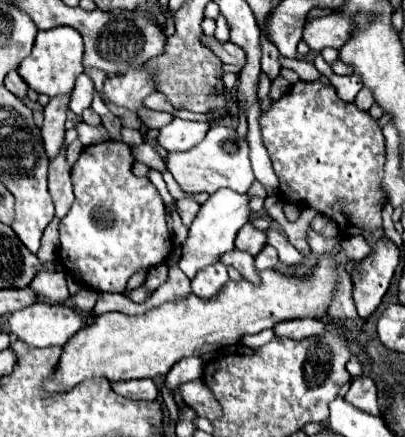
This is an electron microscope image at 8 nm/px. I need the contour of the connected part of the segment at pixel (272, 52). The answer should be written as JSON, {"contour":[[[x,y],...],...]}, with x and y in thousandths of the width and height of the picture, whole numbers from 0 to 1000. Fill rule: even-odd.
{"contour":[[[647,82],[647,165],[667,178],[667,183],[681,183],[691,174],[691,119],[686,110],[657,87]]]}

